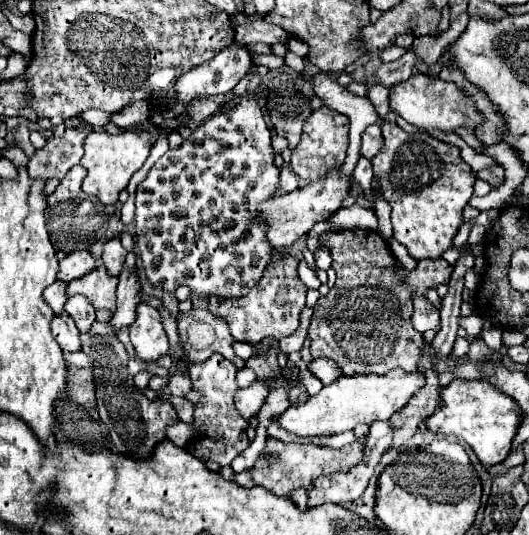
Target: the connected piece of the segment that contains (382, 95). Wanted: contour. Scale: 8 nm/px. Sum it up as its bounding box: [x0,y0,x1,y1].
[367,82,389,116]

